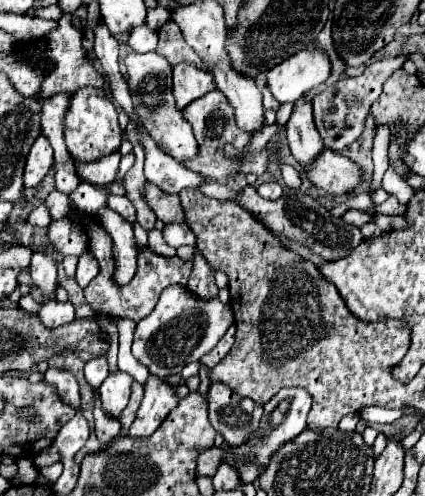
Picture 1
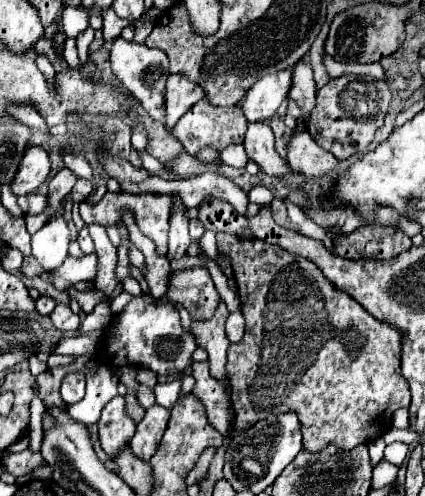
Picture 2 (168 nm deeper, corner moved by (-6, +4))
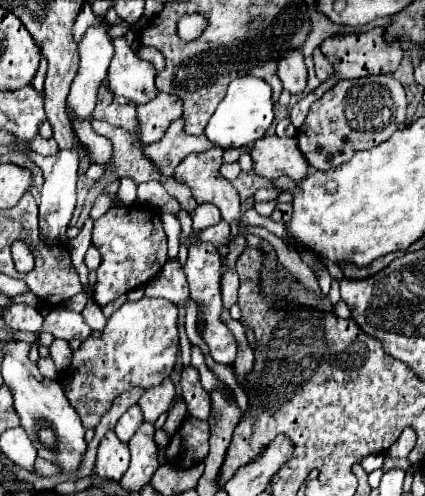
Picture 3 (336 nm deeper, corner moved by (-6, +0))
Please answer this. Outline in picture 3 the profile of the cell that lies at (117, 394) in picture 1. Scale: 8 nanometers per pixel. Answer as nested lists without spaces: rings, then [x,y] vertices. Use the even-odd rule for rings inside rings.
[[[110,429],[104,439],[100,441],[98,447],[98,457],[96,457],[96,465],[94,471],[98,475],[98,479],[120,479],[124,475],[124,471],[128,469],[128,443],[120,441],[116,437],[116,433]]]

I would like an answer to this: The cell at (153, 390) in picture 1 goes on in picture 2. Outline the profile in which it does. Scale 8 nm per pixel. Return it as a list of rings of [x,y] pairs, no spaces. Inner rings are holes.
[[[152,405],[150,409],[146,409],[146,415],[136,425],[136,433],[130,443],[132,453],[136,457],[142,457],[142,461],[150,461],[152,453],[156,453],[156,449],[162,441],[168,419],[170,419],[170,411],[160,405]]]

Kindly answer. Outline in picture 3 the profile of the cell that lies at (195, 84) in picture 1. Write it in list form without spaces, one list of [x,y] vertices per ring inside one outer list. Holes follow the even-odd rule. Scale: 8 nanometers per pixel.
[[[158,93],[152,101],[138,105],[138,119],[142,123],[140,143],[148,145],[158,141],[172,121],[180,119],[184,113],[184,103],[170,93]]]

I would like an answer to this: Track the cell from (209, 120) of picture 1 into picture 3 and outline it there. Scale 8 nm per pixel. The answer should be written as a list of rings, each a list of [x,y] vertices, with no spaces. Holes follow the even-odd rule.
[[[184,119],[174,121],[166,135],[146,147],[146,155],[160,167],[164,177],[174,175],[174,167],[190,153],[202,153],[216,147],[212,141],[208,141],[204,135],[188,135],[184,131]]]

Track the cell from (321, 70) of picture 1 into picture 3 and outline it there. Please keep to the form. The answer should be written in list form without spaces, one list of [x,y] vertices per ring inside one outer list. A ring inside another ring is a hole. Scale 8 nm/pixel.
[[[240,77],[228,85],[228,93],[224,101],[218,105],[212,119],[208,121],[204,135],[222,149],[234,149],[262,139],[272,121],[274,121],[272,87],[256,77]]]

